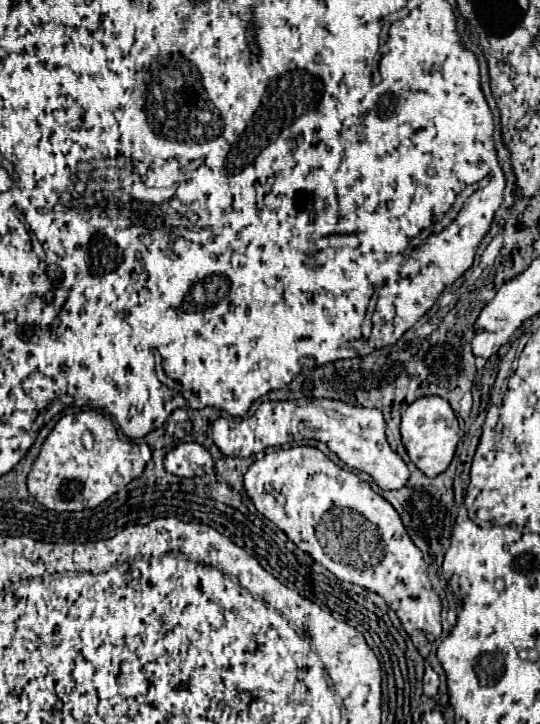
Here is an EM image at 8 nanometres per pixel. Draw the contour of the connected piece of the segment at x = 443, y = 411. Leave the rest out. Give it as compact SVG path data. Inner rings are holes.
M423 396L415 400L401 418L401 438L413 464L423 470L423 474L437 476L447 470L459 442L459 424L449 402L439 396Z

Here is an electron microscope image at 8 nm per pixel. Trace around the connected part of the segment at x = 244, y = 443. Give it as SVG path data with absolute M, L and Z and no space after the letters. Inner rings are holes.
M301 398L297 402L293 400L267 400L263 402L257 412L249 418L219 418L213 422L213 442L219 446L219 450L227 456L239 456L239 458L245 458L245 456L251 456L251 454L257 454L257 452L263 452L265 448L269 446L283 446L283 444L289 444L293 440L321 440L323 444L329 446L331 452L335 452L347 466L355 468L355 470L361 470L361 472L367 472L369 476L373 476L373 480L379 484L379 488L383 490L397 490L397 488L403 488L407 484L407 478L409 478L409 468L407 464L401 460L399 454L395 454L387 440L385 440L385 420L383 420L383 414L381 410L377 408L361 408L361 406L351 406L351 404L345 404L341 400L331 400L331 398Z

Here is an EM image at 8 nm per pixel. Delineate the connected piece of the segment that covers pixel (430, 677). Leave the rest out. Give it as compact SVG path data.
M425 672L425 676L423 676L423 694L425 696L435 696L437 694L437 688L439 688L439 676L437 676L437 672Z

